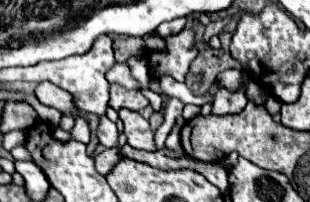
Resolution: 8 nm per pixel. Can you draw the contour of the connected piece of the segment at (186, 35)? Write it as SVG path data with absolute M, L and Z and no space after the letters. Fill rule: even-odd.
M192 27L182 29L178 35L164 37L164 51L146 51L146 63L148 63L148 73L150 73L150 83L148 87L164 95L160 91L160 75L172 75L172 79L184 83L190 63L198 57L198 45L194 39L196 31Z

